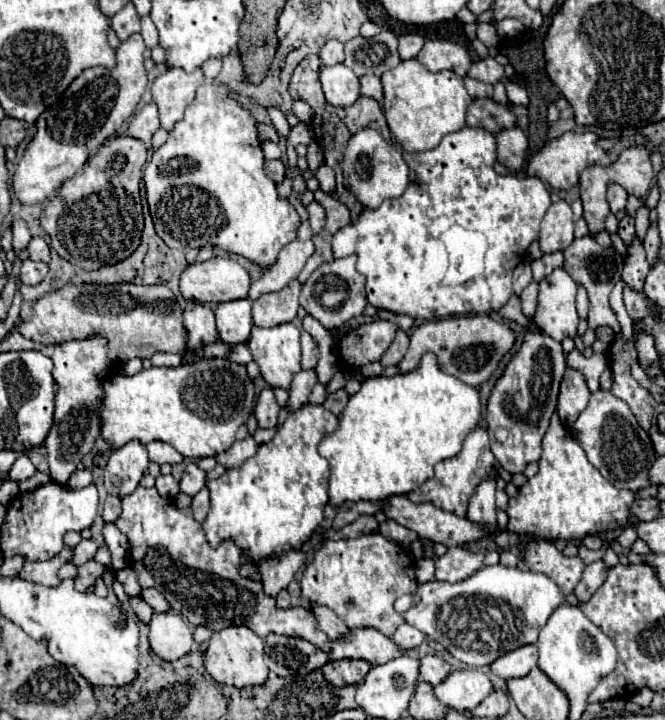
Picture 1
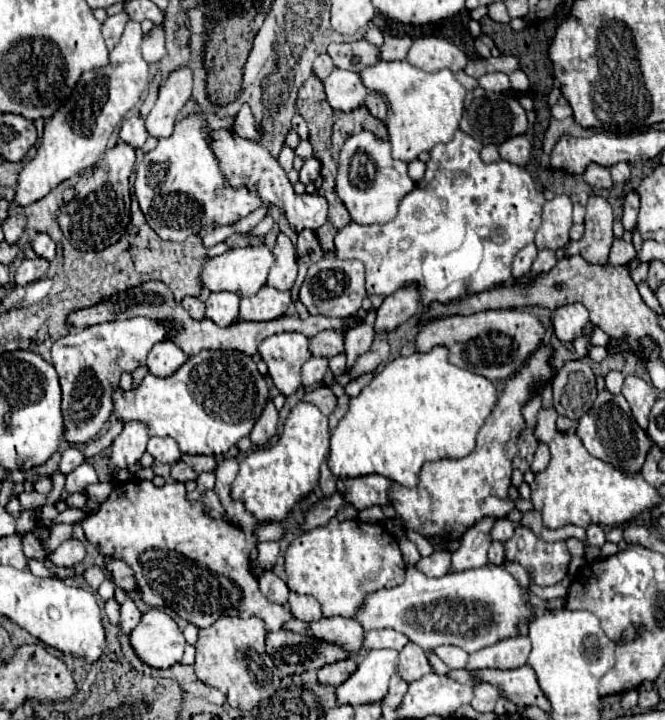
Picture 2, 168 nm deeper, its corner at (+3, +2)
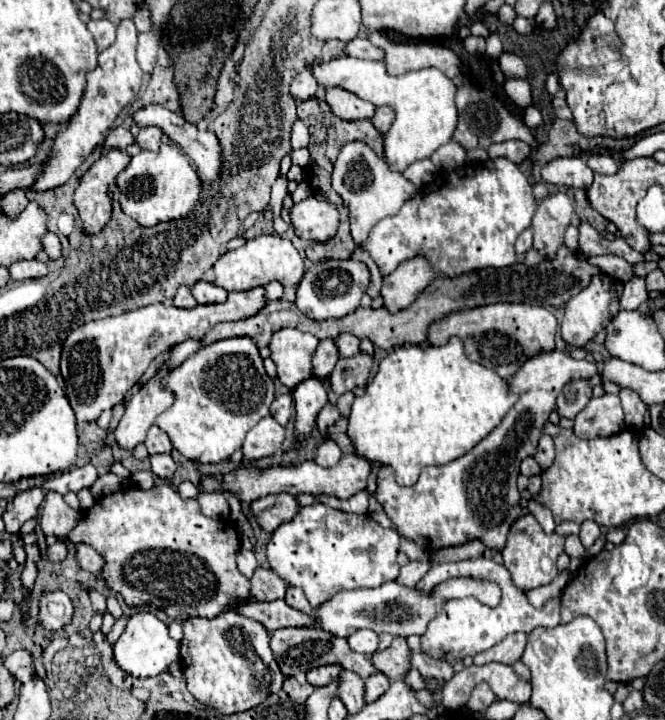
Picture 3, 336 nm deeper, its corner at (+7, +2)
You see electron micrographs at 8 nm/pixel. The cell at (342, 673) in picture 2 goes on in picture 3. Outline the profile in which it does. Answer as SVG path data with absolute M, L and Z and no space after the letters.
M324 665L324 667L316 667L316 669L308 671L306 679L314 687L320 687L320 685L328 685L328 683L336 681L338 675L340 675L340 671L342 671L340 665Z

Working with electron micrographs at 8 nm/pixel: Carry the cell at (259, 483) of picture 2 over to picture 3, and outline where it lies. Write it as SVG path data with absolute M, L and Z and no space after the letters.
M316 375L300 381L300 385L292 389L290 395L296 405L296 433L298 435L310 435L316 415L328 403L328 391L330 391L330 385L326 385Z

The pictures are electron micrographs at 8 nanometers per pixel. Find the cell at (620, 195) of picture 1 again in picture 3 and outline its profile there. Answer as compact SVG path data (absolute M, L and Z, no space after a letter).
M582 157L552 159L542 167L540 175L546 183L566 185L566 187L574 187L574 189L586 189L594 181L594 173Z

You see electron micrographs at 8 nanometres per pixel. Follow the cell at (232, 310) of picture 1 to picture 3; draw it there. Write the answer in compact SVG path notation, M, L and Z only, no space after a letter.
M198 281L198 283L192 287L192 295L194 295L194 299L196 299L200 305L210 305L210 303L224 303L228 291L222 289L222 287L218 287L218 285L214 285L214 283Z

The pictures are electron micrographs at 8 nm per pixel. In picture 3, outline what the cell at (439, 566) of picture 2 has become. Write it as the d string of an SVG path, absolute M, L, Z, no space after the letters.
M408 561L404 567L400 567L400 573L396 577L396 583L398 585L404 585L404 587L414 587L422 577L424 573L432 567L432 563L420 563L420 561Z

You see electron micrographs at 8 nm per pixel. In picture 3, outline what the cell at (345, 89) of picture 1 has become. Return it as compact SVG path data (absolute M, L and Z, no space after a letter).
M332 87L326 91L326 103L330 105L332 113L344 121L358 121L358 119L372 119L376 105L356 97L350 91L340 87Z

